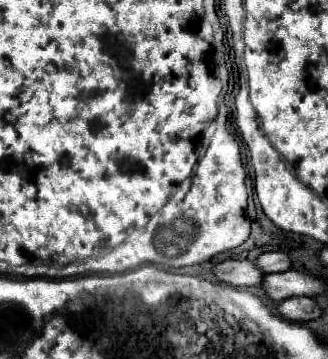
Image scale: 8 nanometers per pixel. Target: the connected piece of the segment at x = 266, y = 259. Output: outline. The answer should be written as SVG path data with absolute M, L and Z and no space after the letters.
M265 252L265 254L261 254L255 262L257 262L257 266L259 266L265 274L285 272L285 270L291 268L289 254L285 254L285 252Z

